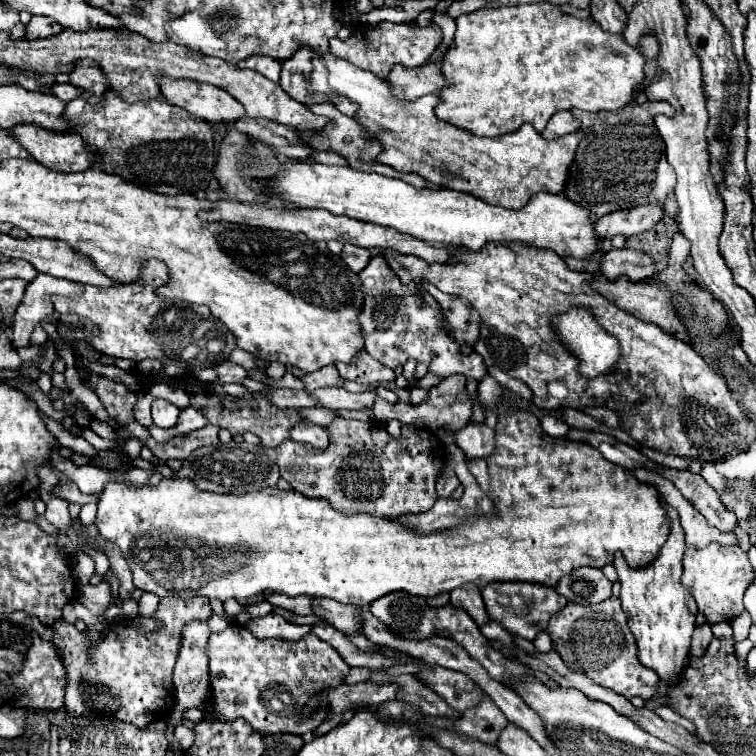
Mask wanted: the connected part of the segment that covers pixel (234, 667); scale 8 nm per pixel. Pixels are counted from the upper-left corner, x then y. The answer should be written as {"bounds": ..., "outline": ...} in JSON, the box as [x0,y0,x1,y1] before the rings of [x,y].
{"bounds":[207,624,349,734],"outline":[[[229,624],[223,632],[211,634],[207,654],[213,686],[211,702],[217,710],[215,718],[245,718],[263,734],[305,734],[315,730],[323,720],[327,720],[329,710],[327,706],[319,706],[309,716],[309,722],[301,722],[305,704],[309,698],[317,698],[325,694],[325,690],[339,686],[341,678],[349,674],[349,664],[337,654],[337,650],[315,634],[307,634],[299,642],[277,638],[259,640],[249,632],[249,628]]]}

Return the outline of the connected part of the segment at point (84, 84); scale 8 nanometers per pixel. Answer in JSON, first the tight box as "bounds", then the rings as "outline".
{"bounds":[69,60,109,96],"outline":[[[81,60],[81,64],[73,72],[69,72],[69,76],[73,86],[87,90],[93,96],[103,96],[103,92],[109,88],[109,80],[95,60]]]}

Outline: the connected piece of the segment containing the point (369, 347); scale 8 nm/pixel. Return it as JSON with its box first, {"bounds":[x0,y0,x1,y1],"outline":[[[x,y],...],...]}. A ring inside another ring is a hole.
{"bounds":[359,254,487,380],"outline":[[[383,254],[371,258],[365,270],[359,272],[359,280],[361,290],[365,294],[365,304],[359,322],[365,334],[365,350],[375,360],[383,362],[389,368],[395,368],[399,364],[405,364],[409,358],[415,358],[417,362],[427,364],[429,372],[443,378],[451,374],[463,374],[465,378],[481,380],[487,374],[485,362],[477,352],[461,356],[459,346],[453,340],[449,340],[449,336],[443,332],[441,312],[437,310],[433,298],[429,298],[427,292],[423,292],[421,288],[413,290],[411,286],[403,286],[397,276],[389,276],[389,266],[385,264]]]}

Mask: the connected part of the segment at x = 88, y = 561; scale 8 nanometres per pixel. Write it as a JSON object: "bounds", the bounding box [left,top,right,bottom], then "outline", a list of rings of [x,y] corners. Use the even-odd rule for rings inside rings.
{"bounds":[74,550,95,584],"outline":[[[77,550],[74,554],[75,576],[78,584],[88,584],[95,572],[94,560],[85,552]]]}

